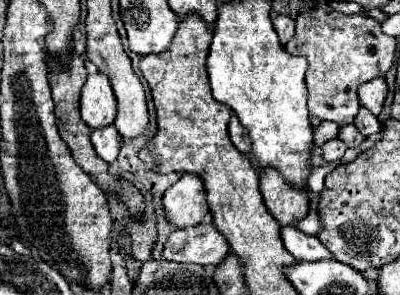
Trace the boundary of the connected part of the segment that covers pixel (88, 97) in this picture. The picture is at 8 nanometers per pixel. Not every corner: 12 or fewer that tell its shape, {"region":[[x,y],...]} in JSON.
{"region":[[89,75],[81,117],[91,127],[111,125],[117,99],[109,77]]}

